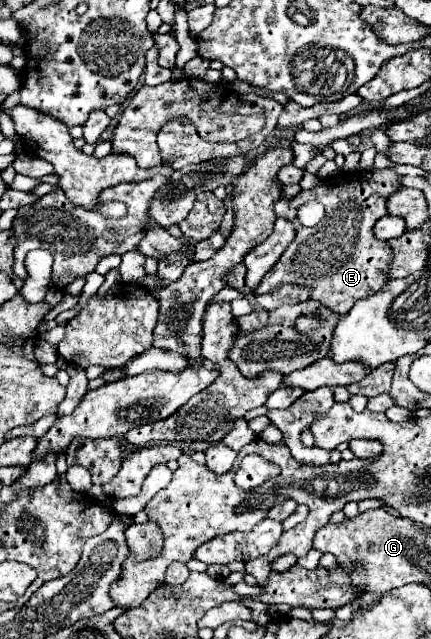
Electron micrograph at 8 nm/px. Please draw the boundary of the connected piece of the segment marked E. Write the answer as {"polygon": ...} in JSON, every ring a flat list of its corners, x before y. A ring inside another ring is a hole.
{"polygon":[[391,169,339,173,331,179,323,179,323,185,301,191,295,199,275,203,275,215,285,217,295,225,297,237,281,255,281,259,267,271,253,295,263,295,287,283,303,285,311,289,311,299,323,303,337,315,345,315,357,299,369,297,381,291,389,281,391,247,387,241,379,241,373,235,377,219,387,215,387,197,397,191,399,175],[307,201,319,201,325,205,325,217,315,227,303,227,297,219,297,207]]}

